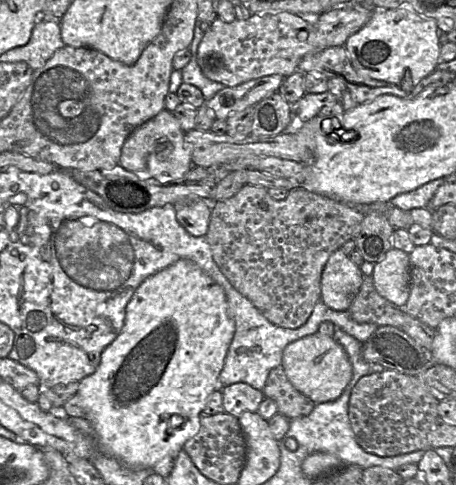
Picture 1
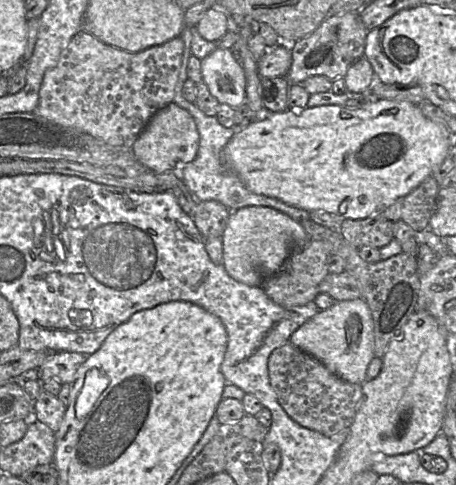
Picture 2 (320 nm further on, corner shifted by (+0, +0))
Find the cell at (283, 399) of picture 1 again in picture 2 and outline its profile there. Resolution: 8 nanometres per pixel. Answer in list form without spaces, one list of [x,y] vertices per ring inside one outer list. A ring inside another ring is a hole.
[[[290,342],[271,353],[268,359],[268,373],[280,406],[302,427],[332,436],[351,426],[362,395],[362,385],[342,380],[319,360]]]

